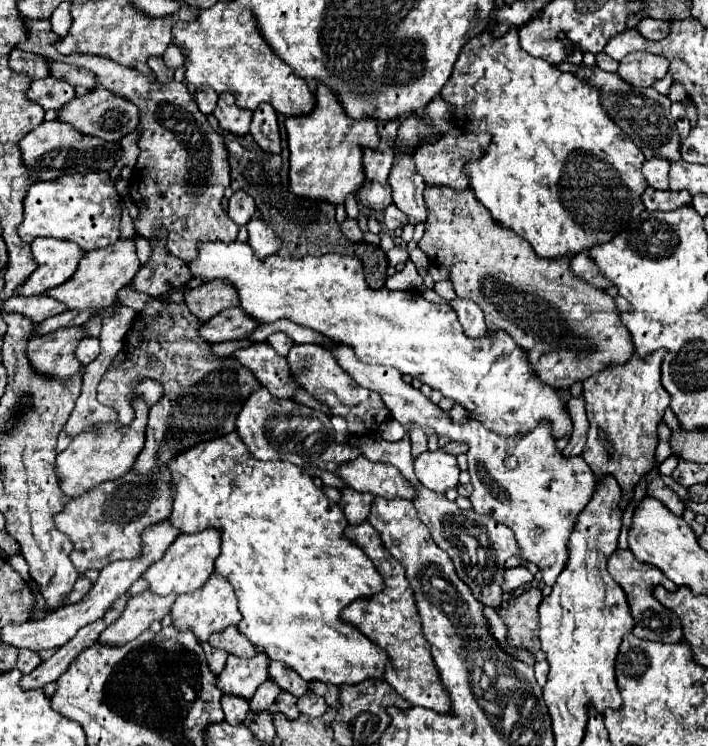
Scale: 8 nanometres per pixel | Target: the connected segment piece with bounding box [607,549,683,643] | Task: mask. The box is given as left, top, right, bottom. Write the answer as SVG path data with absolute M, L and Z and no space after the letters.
M617 549L611 559L609 559L609 573L611 577L623 587L627 599L629 599L629 605L631 605L631 615L633 619L637 621L635 623L635 629L633 629L633 635L637 637L643 637L643 639L649 639L649 641L661 641L661 643L677 643L683 639L683 631L681 631L681 623L677 619L677 615L673 611L669 611L667 607L663 607L655 597L653 597L653 587L655 585L663 585L667 591L677 591L677 585L663 573L659 571L657 567L651 567L651 565L645 565L645 563L639 563L633 553L629 549L621 551Z

